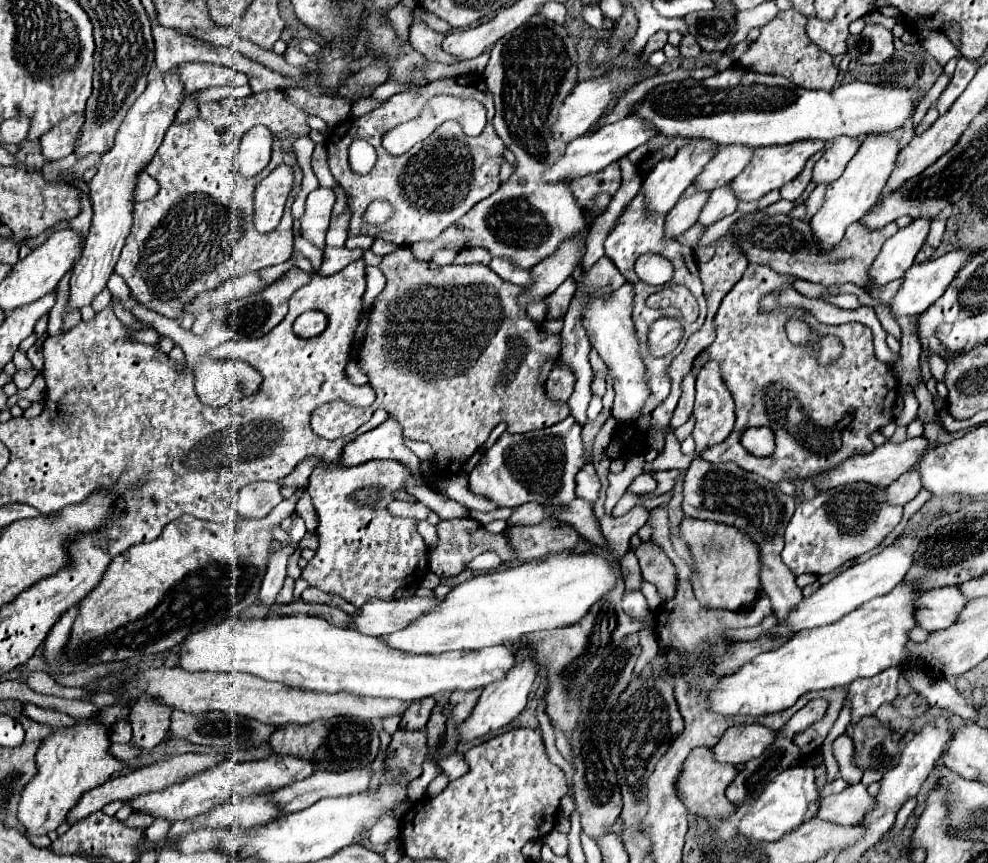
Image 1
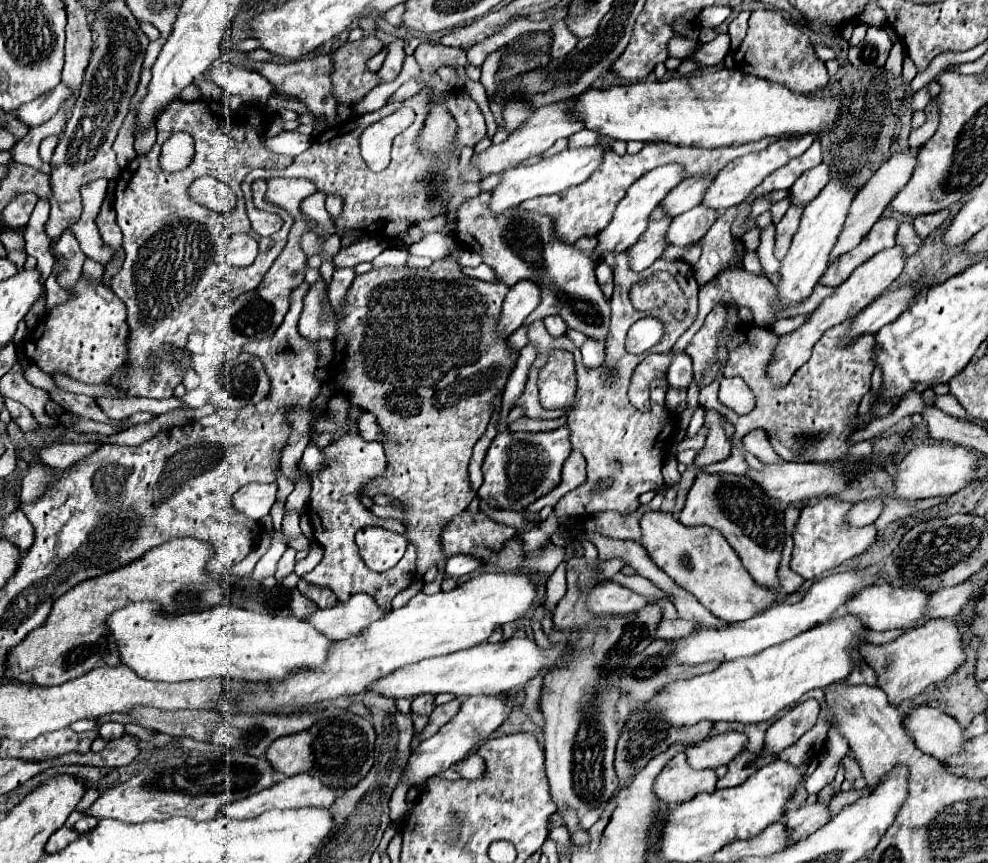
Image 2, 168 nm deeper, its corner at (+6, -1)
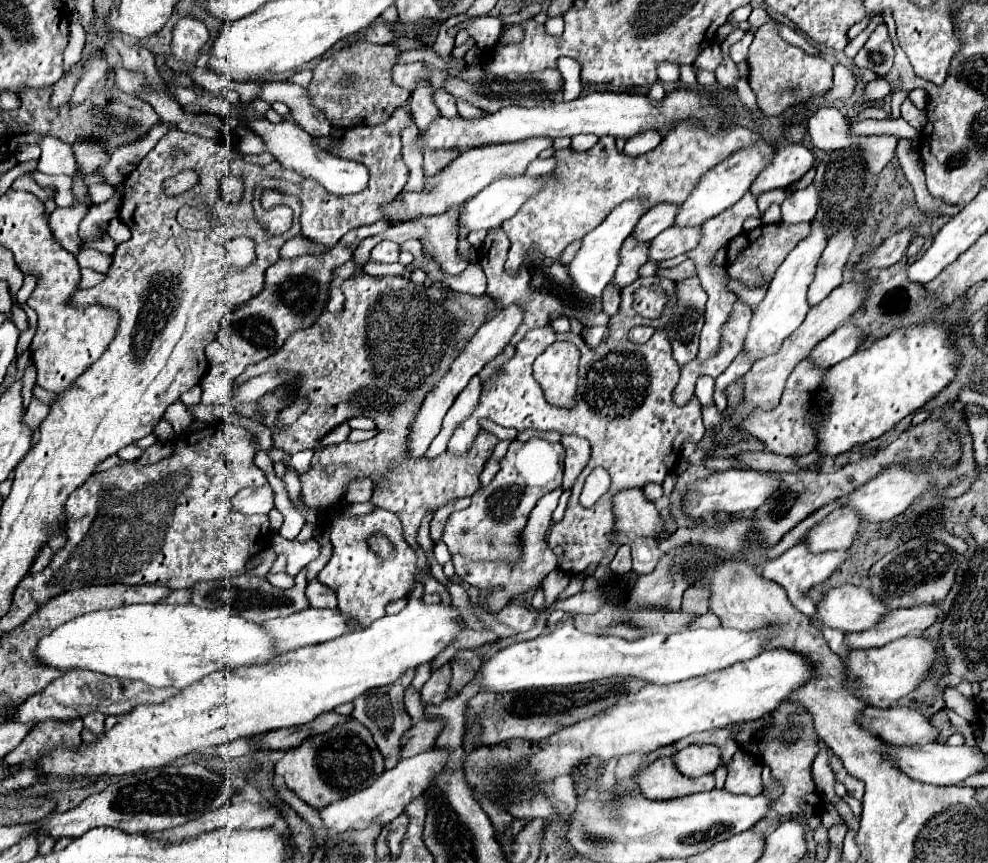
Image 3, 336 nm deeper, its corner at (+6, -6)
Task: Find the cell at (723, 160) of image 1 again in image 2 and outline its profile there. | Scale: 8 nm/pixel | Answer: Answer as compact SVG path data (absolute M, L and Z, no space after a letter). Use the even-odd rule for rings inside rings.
M693 177L693 179L683 179L677 187L673 187L667 197L661 201L663 211L669 217L677 217L695 205L701 203L701 193L705 193L707 185L711 185L713 177Z

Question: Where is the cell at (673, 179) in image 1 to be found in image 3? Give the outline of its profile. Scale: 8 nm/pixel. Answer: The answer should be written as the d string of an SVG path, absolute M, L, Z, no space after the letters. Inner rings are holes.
M631 198L625 200L623 204L619 204L595 230L591 230L581 244L581 250L577 252L577 256L573 258L573 264L569 264L569 274L573 278L573 282L577 284L579 290L599 298L601 290L605 288L607 282L611 282L615 270L617 270L617 262L619 262L619 250L625 242L625 238L633 232L635 224L639 222L639 218L645 214L645 198Z

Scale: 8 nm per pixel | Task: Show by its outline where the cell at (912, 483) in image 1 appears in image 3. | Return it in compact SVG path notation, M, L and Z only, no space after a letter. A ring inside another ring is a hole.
M841 506L833 510L823 522L815 524L809 534L805 536L809 548L813 552L827 552L827 550L847 550L849 544L853 544L853 538L857 536L861 528L861 518L849 510L849 506Z

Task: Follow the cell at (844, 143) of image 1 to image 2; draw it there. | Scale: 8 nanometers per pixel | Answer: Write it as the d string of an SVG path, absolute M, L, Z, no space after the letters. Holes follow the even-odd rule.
M821 163L815 169L809 169L807 173L803 173L799 177L799 181L793 185L793 189L789 193L791 205L805 207L807 203L811 203L821 193L821 189L827 183L829 183L829 165L827 163Z

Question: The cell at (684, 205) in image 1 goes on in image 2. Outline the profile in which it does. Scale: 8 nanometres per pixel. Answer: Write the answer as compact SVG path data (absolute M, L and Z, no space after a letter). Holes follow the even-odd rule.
M661 207L651 213L645 233L633 247L629 247L629 267L633 271L639 273L647 269L665 251L665 229L669 227L669 221L671 217L667 217Z

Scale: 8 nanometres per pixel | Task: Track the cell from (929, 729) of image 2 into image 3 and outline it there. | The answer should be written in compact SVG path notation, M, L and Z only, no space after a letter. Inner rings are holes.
M869 706L861 714L861 724L895 746L925 746L929 742L939 742L939 730L923 716L921 710L915 708L893 706L889 710L881 710Z

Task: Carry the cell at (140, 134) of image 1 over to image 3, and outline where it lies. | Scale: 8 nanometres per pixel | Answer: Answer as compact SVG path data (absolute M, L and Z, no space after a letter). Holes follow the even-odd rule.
M183 16L173 26L171 56L181 64L193 64L193 58L201 54L201 48L209 40L209 30L203 20L195 16Z

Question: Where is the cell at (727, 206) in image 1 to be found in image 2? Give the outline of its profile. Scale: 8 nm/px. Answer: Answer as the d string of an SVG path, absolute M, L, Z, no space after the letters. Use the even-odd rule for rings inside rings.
M697 205L671 221L665 241L667 245L677 245L677 247L691 245L709 231L715 219L717 219L717 211L705 209L705 205Z

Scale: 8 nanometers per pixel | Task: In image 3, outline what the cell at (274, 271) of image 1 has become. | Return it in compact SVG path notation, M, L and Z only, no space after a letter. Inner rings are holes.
M350 260L335 269L334 274L337 278L341 279L349 279L357 274L364 274L363 266L355 266L353 262Z

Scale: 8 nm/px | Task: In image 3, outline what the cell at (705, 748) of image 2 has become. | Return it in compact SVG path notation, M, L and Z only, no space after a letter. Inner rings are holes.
M687 746L679 750L675 756L675 766L679 768L681 774L689 778L699 778L703 774L711 774L721 766L721 752L717 746Z

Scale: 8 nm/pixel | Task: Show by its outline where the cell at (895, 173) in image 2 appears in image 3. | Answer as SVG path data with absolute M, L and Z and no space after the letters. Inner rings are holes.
M843 226L843 230L837 230L831 238L827 248L821 254L821 260L817 264L817 274L813 284L809 286L809 304L815 306L819 304L825 296L831 294L833 288L841 286L843 278L843 268L849 260L849 254L855 246L855 236L853 236L853 228L851 226Z

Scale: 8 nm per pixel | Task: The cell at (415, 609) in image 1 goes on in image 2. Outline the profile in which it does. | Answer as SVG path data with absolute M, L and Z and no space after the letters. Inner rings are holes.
M357 593L349 601L337 601L329 609L317 609L305 621L327 639L339 641L345 637L353 637L353 633L359 633L361 629L365 629L369 621L375 621L377 617L383 617L383 615L385 613L377 609L377 603L373 601L373 597L365 593Z

